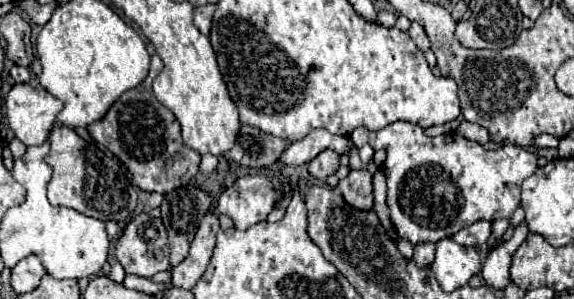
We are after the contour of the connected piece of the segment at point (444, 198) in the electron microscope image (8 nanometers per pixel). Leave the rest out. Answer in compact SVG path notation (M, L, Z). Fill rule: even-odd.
M395 121L369 135L369 145L387 151L387 207L391 211L391 221L395 223L403 239L415 243L441 241L451 237L463 225L475 221L495 221L509 219L517 205L521 203L521 183L533 175L537 169L537 157L519 145L503 145L499 149L483 149L479 143L469 141L457 133L445 133L439 137L427 137L423 129L409 121Z

